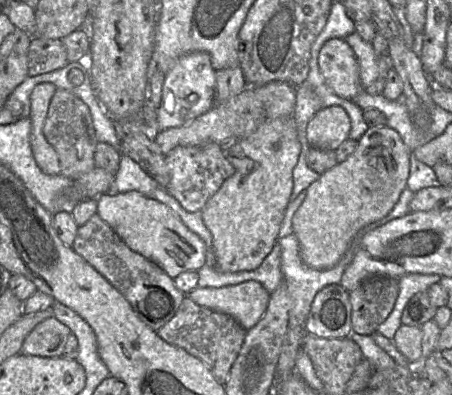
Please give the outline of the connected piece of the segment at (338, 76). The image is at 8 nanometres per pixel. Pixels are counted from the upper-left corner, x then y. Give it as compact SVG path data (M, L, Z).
M330 39L323 44L318 67L326 85L338 97L353 100L365 90L356 56L344 39Z

